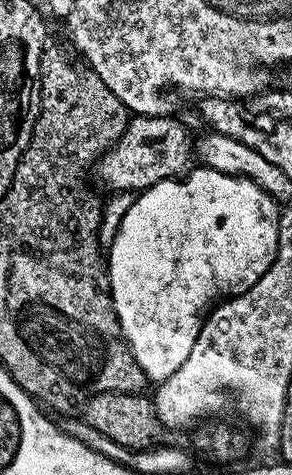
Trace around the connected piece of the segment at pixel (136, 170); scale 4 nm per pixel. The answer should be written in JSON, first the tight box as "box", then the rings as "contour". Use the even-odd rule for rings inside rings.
{"box":[96,116,191,194],"contour":[[[134,116],[120,139],[96,161],[98,176],[115,193],[137,194],[161,180],[181,177],[191,167],[190,132],[169,116]],[[190,164],[190,165],[189,165]]]}

